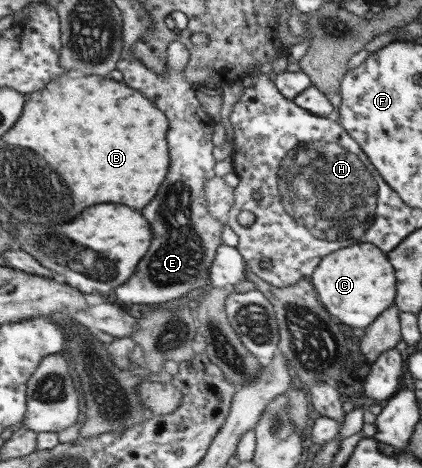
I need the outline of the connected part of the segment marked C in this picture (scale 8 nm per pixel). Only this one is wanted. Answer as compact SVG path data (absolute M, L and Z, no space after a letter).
M369 242L348 246L329 254L329 258L325 258L325 262L321 262L321 266L309 278L315 284L321 302L341 324L366 329L396 303L396 267L387 254L381 247Z

